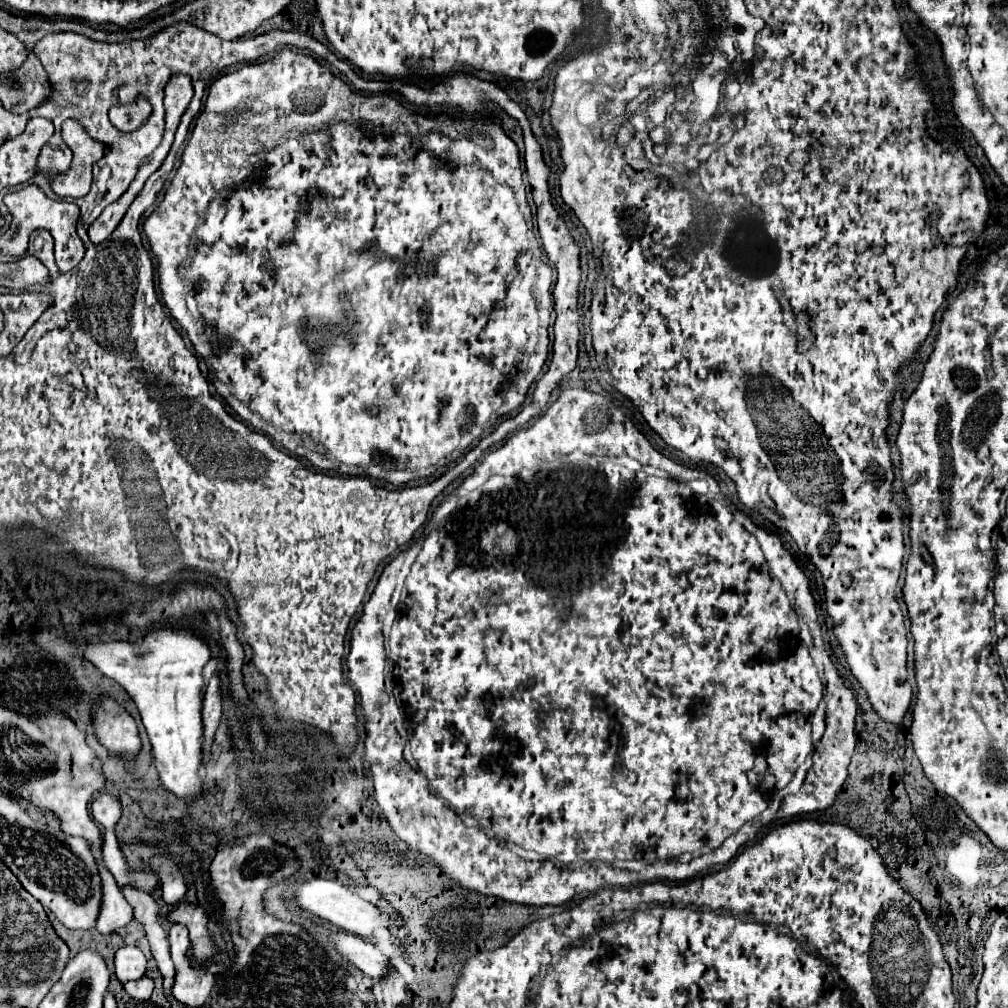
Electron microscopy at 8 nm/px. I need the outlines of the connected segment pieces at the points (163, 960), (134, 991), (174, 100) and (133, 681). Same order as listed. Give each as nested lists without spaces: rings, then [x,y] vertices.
[[[126,889],[126,901],[134,907],[136,911],[136,921],[144,925],[146,937],[150,939],[150,947],[152,947],[152,955],[158,963],[158,969],[162,973],[164,979],[164,995],[170,999],[172,997],[172,987],[174,987],[174,977],[176,977],[176,969],[170,957],[170,945],[168,945],[168,937],[162,925],[162,917],[160,917],[160,907],[154,901],[152,895],[136,891],[136,889]]]
[[[142,977],[140,981],[128,981],[124,983],[126,993],[136,1001],[148,1001],[154,991],[154,981],[150,977]]]
[[[176,73],[170,77],[166,83],[166,97],[164,97],[164,107],[166,107],[166,129],[164,133],[176,133],[176,127],[180,125],[180,117],[184,115],[190,99],[192,99],[192,79],[184,73]]]
[[[154,629],[142,643],[110,641],[88,643],[84,659],[98,667],[106,677],[118,681],[134,699],[148,739],[154,749],[154,763],[162,785],[176,797],[190,801],[202,795],[202,685],[204,665],[212,653],[208,641],[190,629]]]

